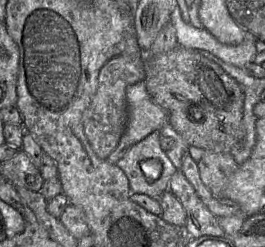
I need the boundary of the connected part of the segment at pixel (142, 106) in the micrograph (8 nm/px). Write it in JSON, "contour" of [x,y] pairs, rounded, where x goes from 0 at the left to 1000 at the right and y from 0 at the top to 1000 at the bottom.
{"contour":[[[543,328],[479,352],[483,498],[472,547],[506,587],[634,502],[626,449],[566,393]]]}

